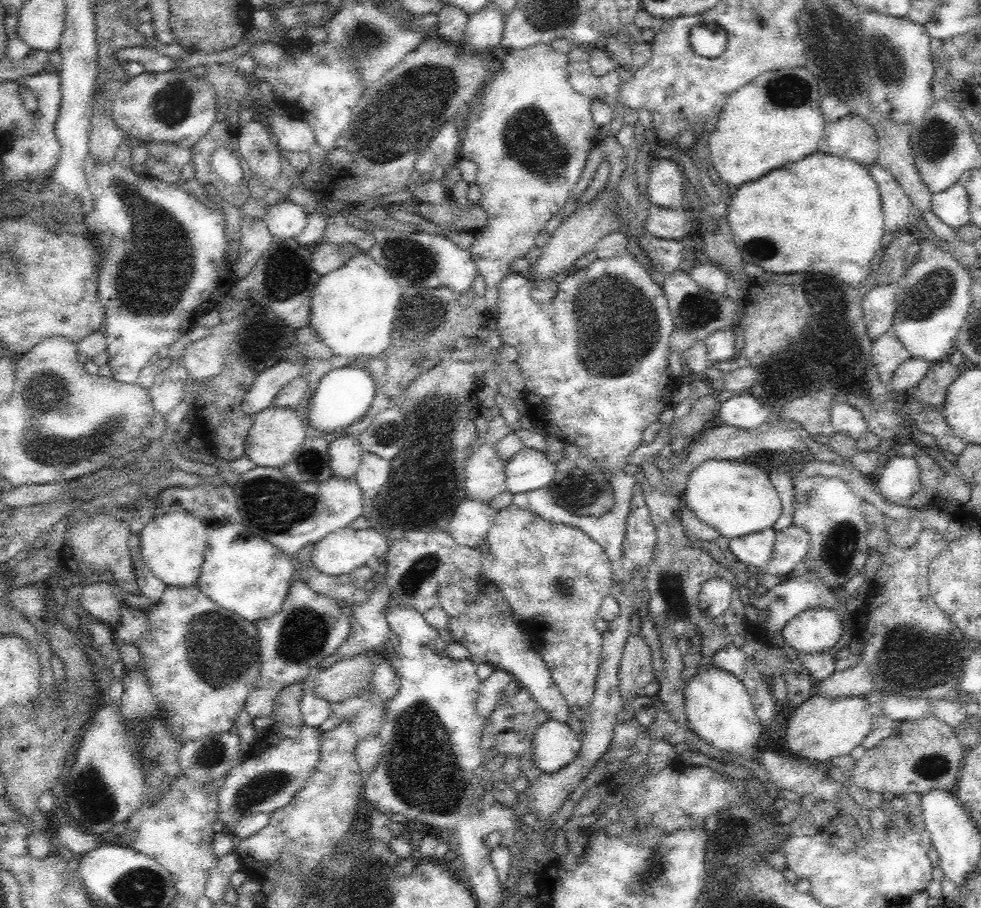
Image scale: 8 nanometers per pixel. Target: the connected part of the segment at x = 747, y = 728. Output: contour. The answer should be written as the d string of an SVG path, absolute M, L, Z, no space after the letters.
M713 665L699 668L697 674L685 684L684 696L689 731L712 747L728 753L745 756L752 748L757 748L764 726L755 714L750 693L734 674Z

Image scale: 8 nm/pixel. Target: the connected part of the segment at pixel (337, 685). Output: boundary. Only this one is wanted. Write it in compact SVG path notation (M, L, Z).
M368 655L340 658L310 679L314 682L312 693L331 704L338 703L350 695L360 694L366 688L374 668L374 661Z

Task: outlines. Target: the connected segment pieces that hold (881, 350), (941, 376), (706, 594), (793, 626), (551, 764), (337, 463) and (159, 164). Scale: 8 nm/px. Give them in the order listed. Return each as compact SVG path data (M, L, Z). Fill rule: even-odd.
M892 332L884 333L873 342L872 362L880 374L881 381L889 384L898 366L911 358L910 353Z
M950 362L932 363L920 384L911 388L906 394L934 409L941 410L948 387L958 380L963 372L958 372Z
M714 577L707 580L697 596L698 606L706 616L716 618L720 616L731 603L735 584L724 577Z
M808 609L784 626L779 639L793 655L826 652L838 642L842 625L836 609Z
M556 720L544 722L532 738L531 760L544 774L554 774L572 764L580 754L580 736L566 723Z
M344 436L330 442L329 463L333 476L342 479L353 478L363 453L360 450L360 442L352 436Z
M149 142L146 147L147 173L158 180L176 182L182 168L191 163L192 151L189 148L182 148L172 142Z

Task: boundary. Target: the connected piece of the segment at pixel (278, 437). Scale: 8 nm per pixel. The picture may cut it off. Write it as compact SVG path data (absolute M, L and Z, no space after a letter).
M274 405L252 416L252 426L245 442L245 454L257 466L281 468L294 458L294 454L309 435L309 427L304 424L295 409L280 408Z

